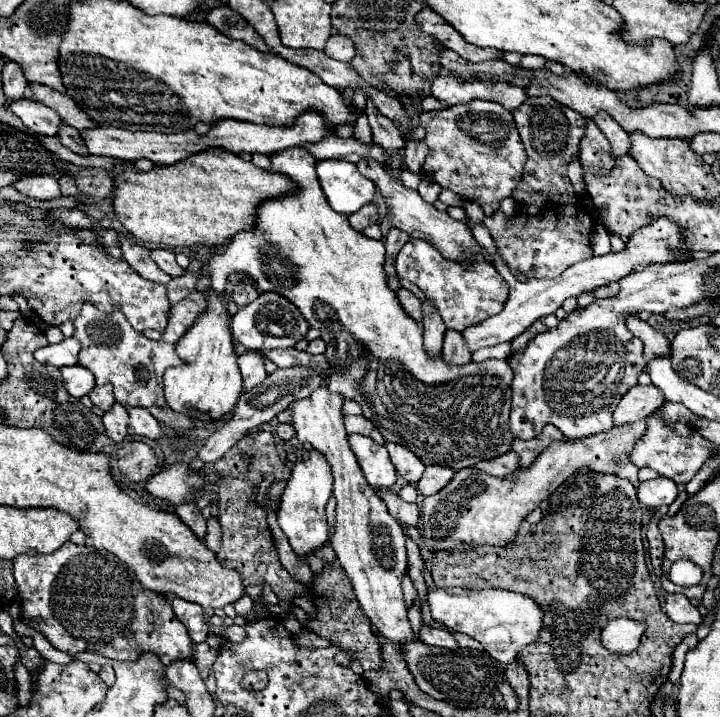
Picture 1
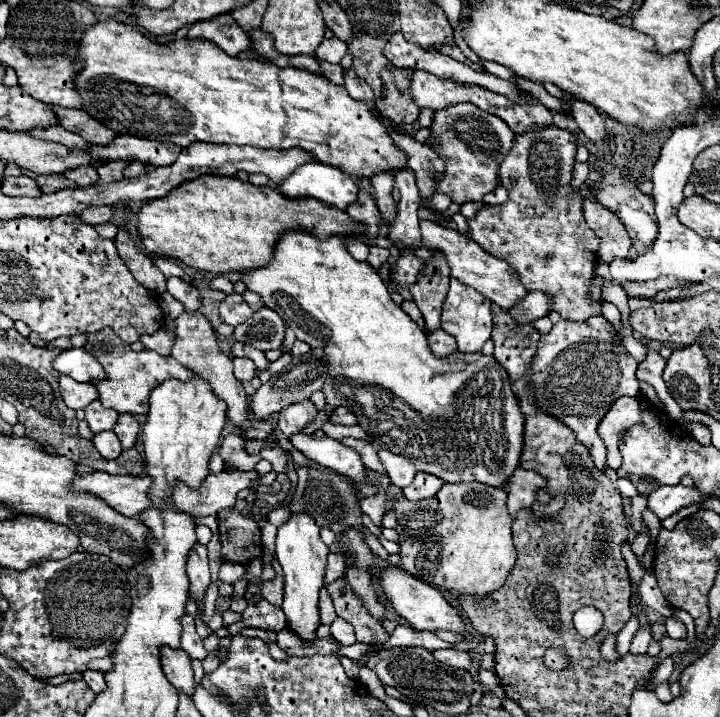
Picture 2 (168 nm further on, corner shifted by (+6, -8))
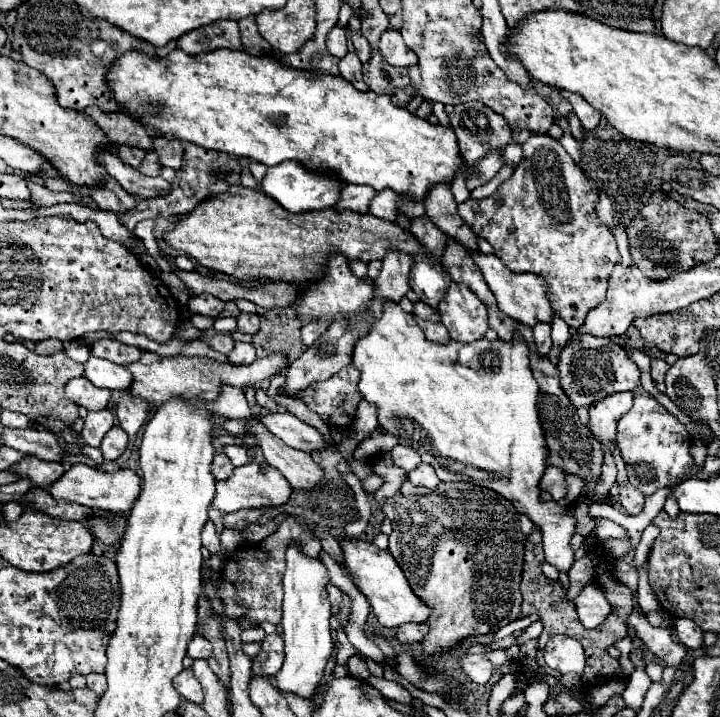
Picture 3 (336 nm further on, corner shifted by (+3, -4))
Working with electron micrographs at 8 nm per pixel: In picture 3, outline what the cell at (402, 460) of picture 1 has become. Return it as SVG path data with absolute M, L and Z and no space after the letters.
M397 444L393 450L391 450L391 456L395 460L395 464L399 468L405 468L407 472L411 472L413 468L417 468L421 464L421 456L417 450L413 450L411 446L401 446Z

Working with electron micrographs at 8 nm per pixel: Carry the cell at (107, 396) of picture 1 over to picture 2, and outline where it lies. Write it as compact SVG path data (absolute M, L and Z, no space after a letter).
M94 400L86 406L86 422L94 434L98 434L102 430L112 430L116 424L116 418L118 418L118 412L104 408L98 400Z

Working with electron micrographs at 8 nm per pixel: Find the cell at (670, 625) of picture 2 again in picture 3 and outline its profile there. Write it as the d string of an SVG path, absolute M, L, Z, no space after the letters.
M677 618L675 620L675 634L685 648L697 650L703 646L703 632L701 632L701 628L697 628L697 624L693 624L693 620Z

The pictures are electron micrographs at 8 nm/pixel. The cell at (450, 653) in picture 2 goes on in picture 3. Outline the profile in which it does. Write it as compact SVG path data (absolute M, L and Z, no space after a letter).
M467 654L461 658L461 666L467 676L477 684L487 684L495 672L495 666L483 654Z

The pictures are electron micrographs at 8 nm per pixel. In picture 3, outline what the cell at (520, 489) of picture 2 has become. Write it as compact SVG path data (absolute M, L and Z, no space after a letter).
M549 466L549 468L545 470L543 478L541 478L541 488L547 490L547 492L553 496L553 500L561 500L561 498L565 498L565 494L567 494L565 476L567 476L567 474L561 472L561 468Z

